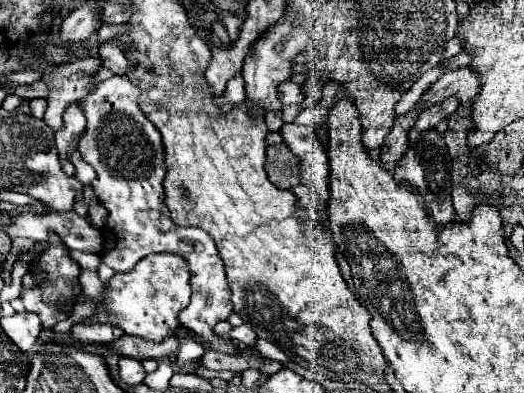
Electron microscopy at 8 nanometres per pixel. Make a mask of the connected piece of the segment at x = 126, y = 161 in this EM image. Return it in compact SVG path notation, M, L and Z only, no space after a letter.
M122 74L98 82L96 88L78 102L86 116L86 128L78 140L78 152L82 160L96 170L96 178L90 186L96 200L108 210L108 218L102 228L106 244L102 260L114 268L114 272L128 272L148 254L180 254L190 266L192 300L184 310L180 310L178 322L208 340L212 350L236 352L234 344L218 338L212 330L220 320L226 320L232 314L224 262L214 240L204 230L184 228L170 220L162 188L162 180L166 176L162 138L154 124L142 114L138 98L140 88Z

